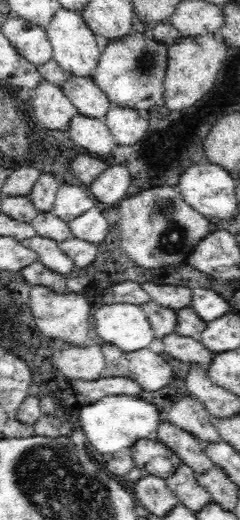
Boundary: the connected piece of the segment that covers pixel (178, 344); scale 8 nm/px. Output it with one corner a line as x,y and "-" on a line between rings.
174,333
163,337
162,343
165,355
171,355
172,359
180,359
184,363
200,364
208,367
214,357
212,351
208,351
208,348
193,337

